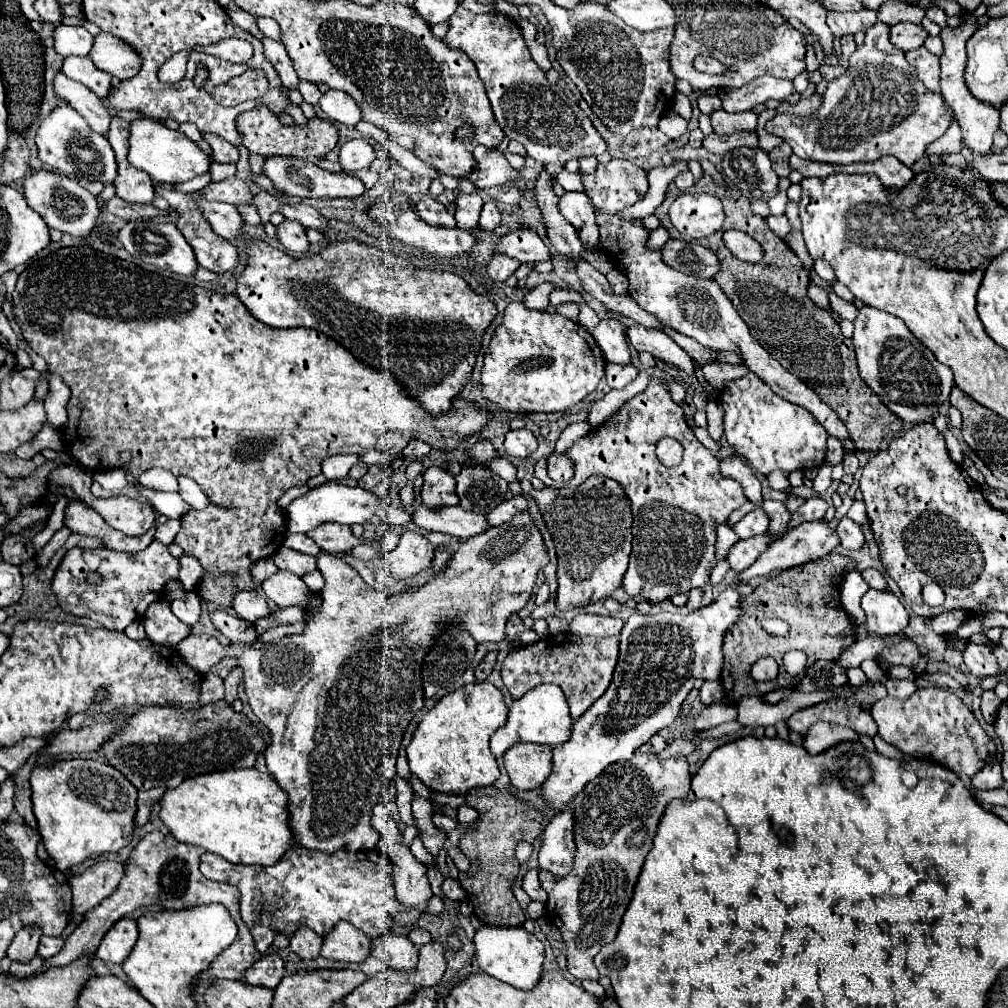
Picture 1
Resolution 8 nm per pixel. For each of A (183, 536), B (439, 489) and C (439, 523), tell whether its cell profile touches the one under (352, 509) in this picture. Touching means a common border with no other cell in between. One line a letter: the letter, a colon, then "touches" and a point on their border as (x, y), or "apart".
A: touches (285, 520)
B: apart
C: apart

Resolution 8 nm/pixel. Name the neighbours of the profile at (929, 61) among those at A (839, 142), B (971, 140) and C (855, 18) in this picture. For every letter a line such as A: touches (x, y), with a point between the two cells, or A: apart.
A: touches (917, 75)
B: touches (939, 74)
C: apart

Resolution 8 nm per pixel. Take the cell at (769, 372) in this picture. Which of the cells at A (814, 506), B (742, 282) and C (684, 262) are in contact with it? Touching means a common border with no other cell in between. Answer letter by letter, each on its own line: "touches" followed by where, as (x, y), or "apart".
A: apart
B: touches (783, 366)
C: touches (681, 270)

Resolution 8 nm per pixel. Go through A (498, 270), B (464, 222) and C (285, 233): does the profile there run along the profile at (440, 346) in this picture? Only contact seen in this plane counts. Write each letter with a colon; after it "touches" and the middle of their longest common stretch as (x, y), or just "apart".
A: apart
B: apart
C: touches (296, 255)

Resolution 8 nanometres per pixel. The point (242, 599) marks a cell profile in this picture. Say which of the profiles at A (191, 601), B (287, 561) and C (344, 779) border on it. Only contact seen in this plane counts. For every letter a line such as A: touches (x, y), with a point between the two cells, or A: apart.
A: apart
B: apart
C: touches (240, 618)

